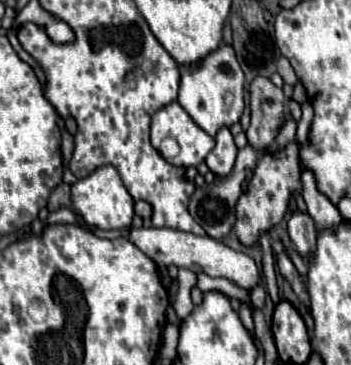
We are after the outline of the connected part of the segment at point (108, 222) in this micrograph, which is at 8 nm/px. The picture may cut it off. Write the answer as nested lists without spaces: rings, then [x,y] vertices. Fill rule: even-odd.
[[[103,165],[71,185],[71,209],[87,225],[97,229],[123,229],[131,225],[133,219],[133,199],[113,165]]]

